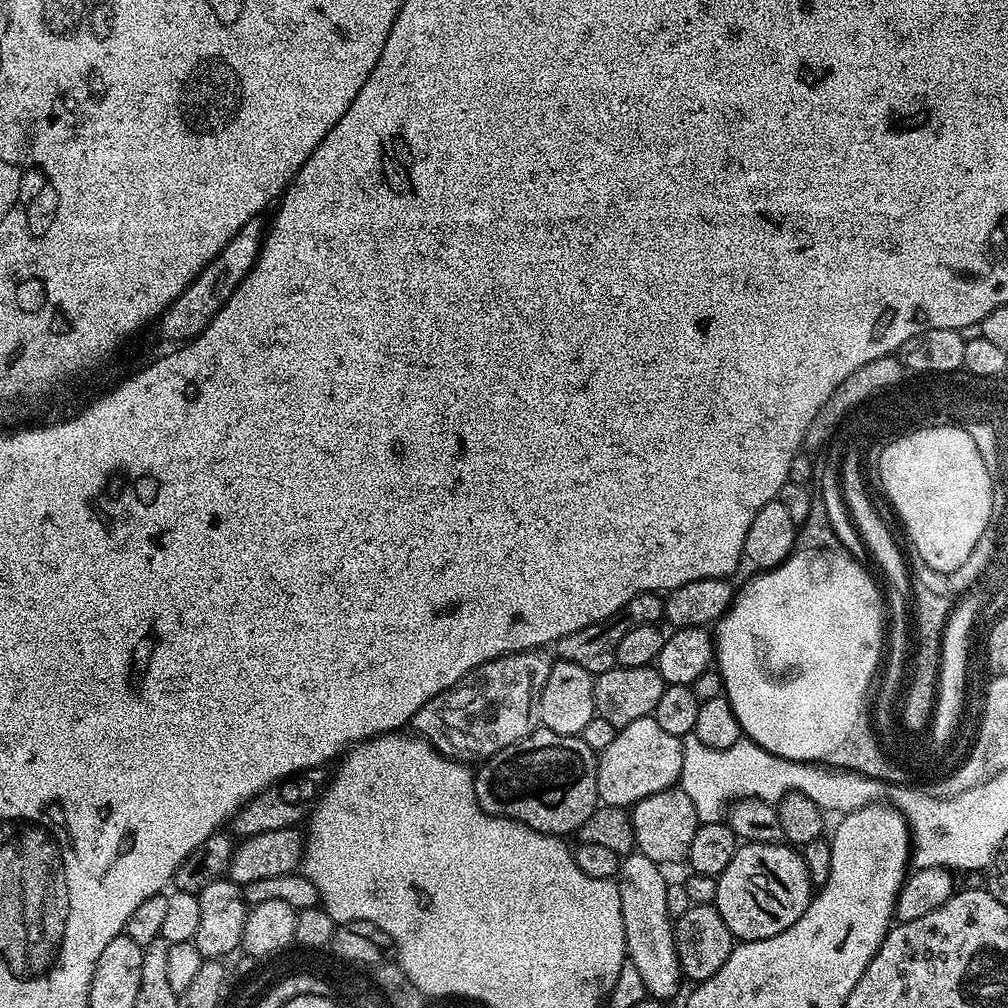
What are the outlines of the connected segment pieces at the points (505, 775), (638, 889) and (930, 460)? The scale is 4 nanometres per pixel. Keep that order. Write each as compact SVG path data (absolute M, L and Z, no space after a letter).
M537 727L526 738L498 750L495 756L489 756L475 773L476 797L482 810L489 816L505 816L511 820L530 826L535 832L544 832L547 836L567 837L567 832L579 833L580 827L594 814L601 803L598 794L597 753L586 746L579 736L554 734L554 730Z
M631 852L621 859L616 880L619 886L619 897L622 898L625 953L642 977L647 995L651 999L666 1002L677 992L680 980L682 981L682 973L677 956L674 920L669 914L666 903L666 890L670 882L663 872L665 871L661 865L654 863L652 859L640 853Z
M947 430L942 434L918 433L915 436L901 439L894 450L886 456L886 488L883 495L888 497L894 511L900 515L904 528L908 531L908 540L913 544L915 555L934 566L939 572L953 572L970 558L970 550L978 546L978 538L990 522L992 510L993 478L986 472L985 463L974 446L967 430Z

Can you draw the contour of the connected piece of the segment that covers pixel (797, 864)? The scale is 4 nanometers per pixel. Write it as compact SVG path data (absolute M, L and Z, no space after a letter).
M781 842L778 844L750 844L741 843L737 847L734 859L730 866L722 870L722 874L716 877L715 906L718 914L722 914L722 922L732 931L737 941L747 942L750 940L765 940L774 934L782 934L806 910L806 906L814 895L814 885L810 874L806 870L806 862L803 855L792 844Z

